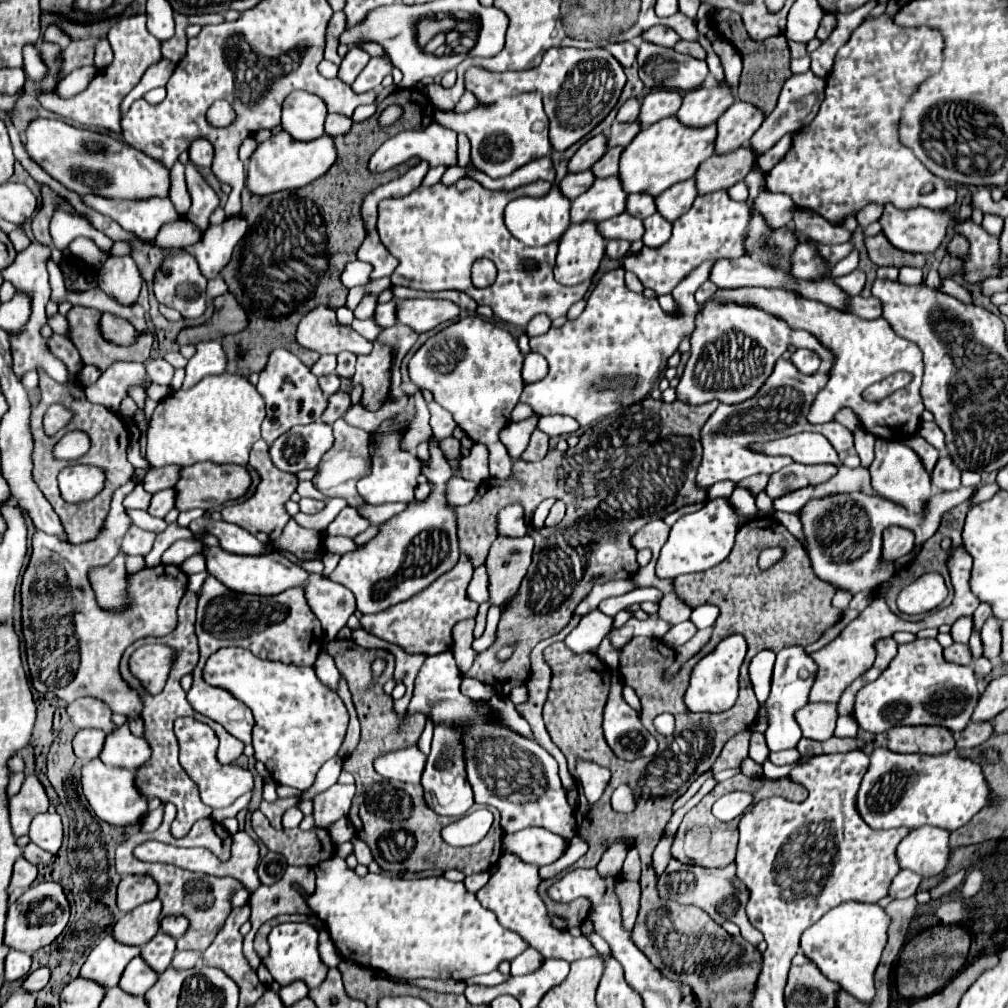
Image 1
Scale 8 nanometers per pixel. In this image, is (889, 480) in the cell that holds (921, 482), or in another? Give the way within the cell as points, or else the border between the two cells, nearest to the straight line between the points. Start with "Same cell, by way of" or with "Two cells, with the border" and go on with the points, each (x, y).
Same cell, by way of (905, 493)

